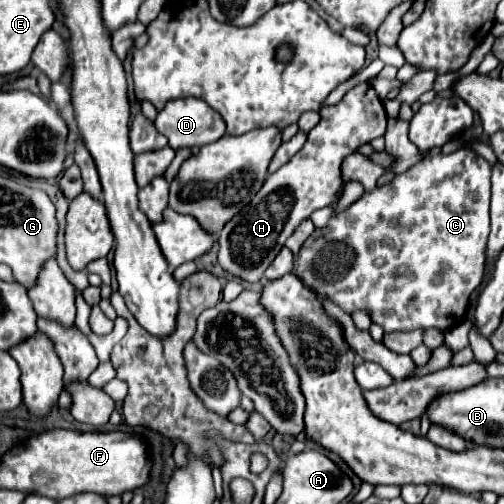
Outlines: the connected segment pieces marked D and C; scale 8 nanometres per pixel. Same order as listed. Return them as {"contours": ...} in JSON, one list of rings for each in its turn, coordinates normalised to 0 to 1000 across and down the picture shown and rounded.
{"contours":[[[[387,192],[335,200],[335,208],[327,208],[327,216],[312,224],[308,252],[315,264],[323,264],[335,276],[339,296],[403,292],[446,268],[446,240],[438,236],[438,228],[431,220],[423,220],[407,200],[387,196]]],[[[911,296],[891,308],[859,308],[851,315],[839,315],[812,331],[804,343],[784,347],[772,363],[748,367],[736,379],[720,379],[720,387],[700,399],[688,415],[661,423],[653,442],[641,454],[625,454],[617,470],[597,486],[589,510],[581,514],[581,542],[597,554],[601,565],[609,565],[617,577],[629,581],[629,589],[649,593],[665,605],[673,605],[685,621],[704,621],[708,613],[720,613],[732,621],[736,637],[744,645],[756,645],[764,661],[776,657],[823,657],[823,653],[871,653],[871,657],[891,657],[907,641],[923,633],[927,609],[931,609],[931,589],[935,581],[950,569],[958,554],[958,534],[962,534],[962,494],[966,494],[966,470],[972,462],[972,395],[974,395],[974,327],[938,304],[935,296]]]]}

